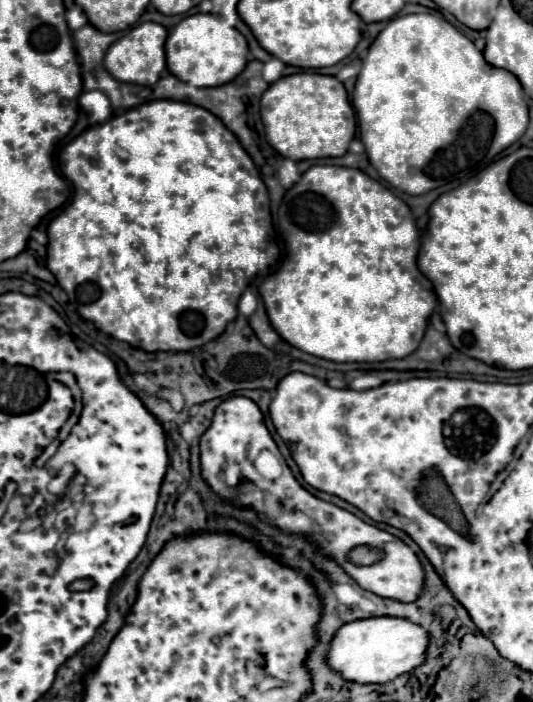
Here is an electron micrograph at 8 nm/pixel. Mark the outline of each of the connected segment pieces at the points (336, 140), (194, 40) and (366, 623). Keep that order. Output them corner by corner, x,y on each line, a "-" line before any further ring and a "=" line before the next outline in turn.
297,73
271,83
261,97
261,119
269,145
293,161
341,157
357,129
356,114
343,83
319,73
=
195,13
185,17
179,25
175,25
167,37
165,43
165,55
167,55
167,69
181,81
195,85
195,87
217,87
233,81
247,65
247,55
249,55
249,45
245,37
231,25
225,23
225,19
211,15
211,13
=
369,617
341,625
329,645
325,663
351,683
387,683
425,661
429,635
421,625
399,617

